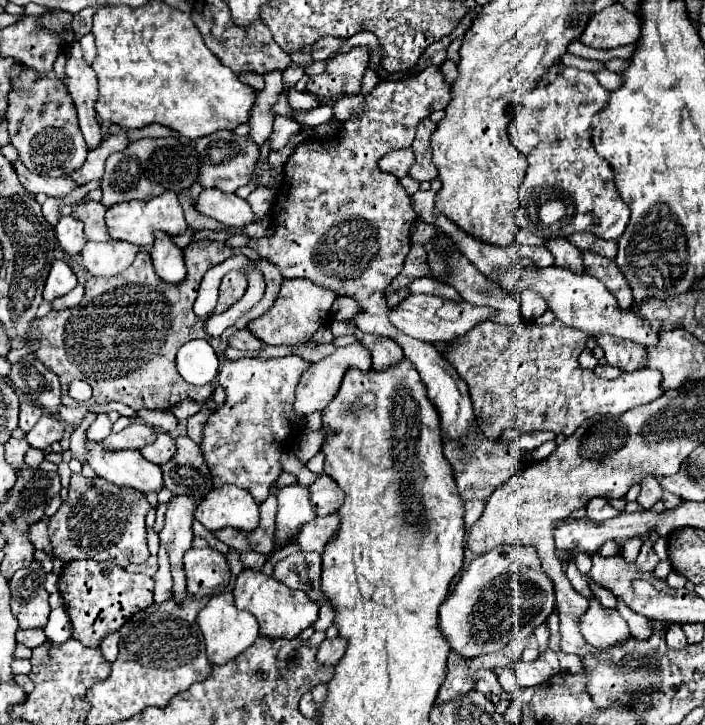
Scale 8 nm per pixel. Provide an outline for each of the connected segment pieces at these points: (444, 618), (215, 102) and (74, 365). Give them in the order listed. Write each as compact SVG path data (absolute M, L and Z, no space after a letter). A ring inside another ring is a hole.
M500 545L476 557L462 573L454 591L440 605L440 631L462 659L498 651L510 639L526 639L554 609L554 585L542 571L534 547Z
M150 1L136 9L100 5L94 13L92 33L98 49L92 63L98 75L96 113L102 121L116 123L122 129L160 123L188 139L198 139L218 129L232 131L236 125L248 123L256 91L240 83L212 55L190 13L182 13L162 1Z
M198 241L186 247L190 261L186 261L188 275L180 285L166 285L156 277L152 259L148 251L140 251L134 263L120 275L114 277L90 277L84 285L86 295L80 305L66 311L50 311L42 319L32 319L28 323L30 339L38 343L34 357L50 371L60 377L62 383L62 403L66 407L78 405L68 395L68 385L74 379L82 379L92 387L90 405L102 405L110 401L120 401L134 411L138 409L170 409L182 399L194 399L206 403L212 397L212 385L196 387L186 383L176 369L176 351L192 341L206 339L218 357L224 357L228 339L238 330L248 327L250 321L264 315L276 301L278 291L284 281L278 267L270 261L260 259L260 255L242 247L240 253L252 261L258 261L258 269L266 279L266 293L248 313L244 313L234 325L228 327L220 337L212 337L204 331L204 319L192 313L192 305L198 293L198 285L210 267L216 267L224 259L234 255L234 249L218 241ZM40 331L40 337L36 337Z

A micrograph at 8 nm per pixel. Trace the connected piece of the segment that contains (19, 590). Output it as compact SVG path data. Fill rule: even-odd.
M34 559L30 567L20 569L8 583L12 591L12 613L16 615L20 629L36 629L48 623L50 595L44 589L44 579L46 571L40 561Z

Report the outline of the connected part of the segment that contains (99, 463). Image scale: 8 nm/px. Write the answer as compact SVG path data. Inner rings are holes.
M88 441L88 465L98 477L118 485L132 487L144 495L162 489L162 471L158 465L146 461L140 451L114 451L106 453L100 443Z

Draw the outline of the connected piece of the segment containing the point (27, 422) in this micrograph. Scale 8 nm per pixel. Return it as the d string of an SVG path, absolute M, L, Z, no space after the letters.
M22 403L20 405L20 421L18 421L18 427L24 433L28 433L36 425L36 421L42 417L42 413L44 411L40 407L34 407L34 403Z

